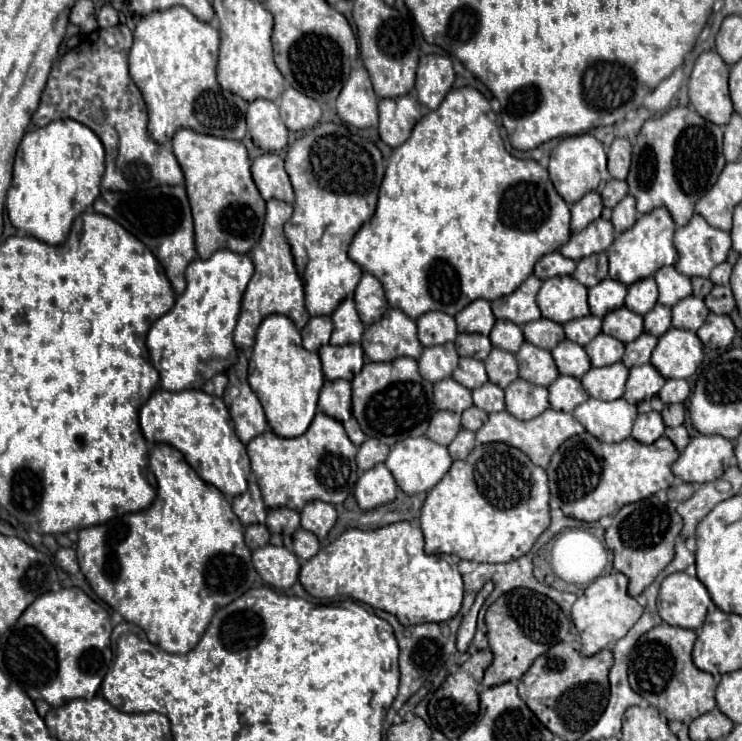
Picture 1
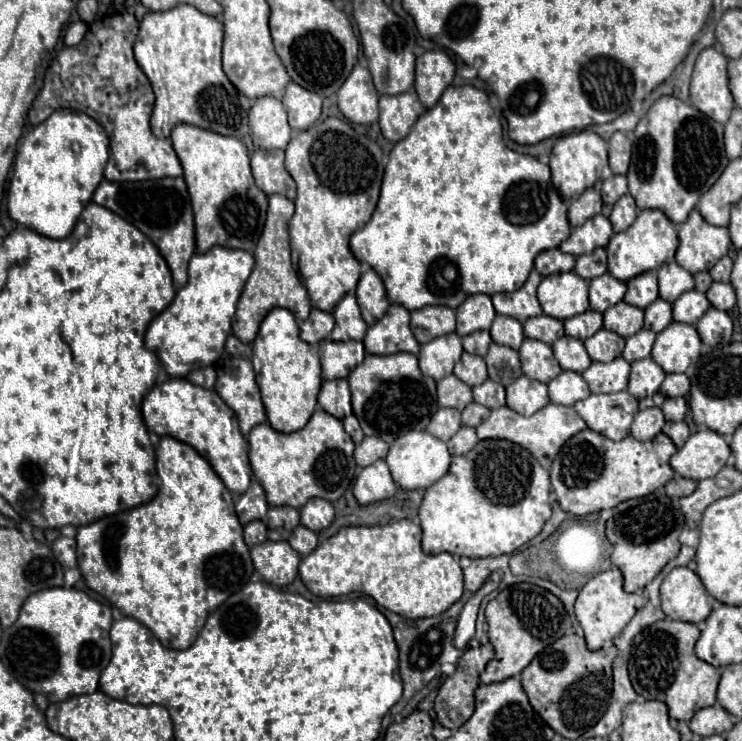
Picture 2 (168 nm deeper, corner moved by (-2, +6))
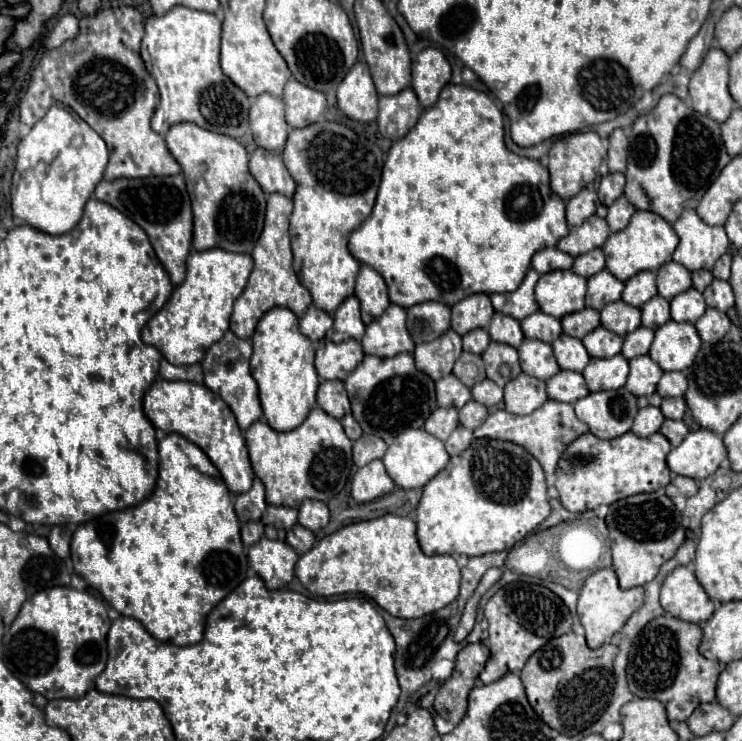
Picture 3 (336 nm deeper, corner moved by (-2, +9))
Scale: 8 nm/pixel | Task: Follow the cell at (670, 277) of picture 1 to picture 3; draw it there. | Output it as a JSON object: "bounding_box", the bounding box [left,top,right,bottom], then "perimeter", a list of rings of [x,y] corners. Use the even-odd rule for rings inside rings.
{"bounding_box":[658,262,692,300],"perimeter":[[[668,262],[658,270],[658,294],[662,298],[672,300],[676,294],[688,288],[692,288],[692,278],[682,264]]]}

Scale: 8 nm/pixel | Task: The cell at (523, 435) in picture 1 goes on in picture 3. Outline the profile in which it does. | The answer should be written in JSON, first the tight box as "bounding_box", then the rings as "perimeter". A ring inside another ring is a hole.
{"bounding_box":[474,400,588,478],"perimeter":[[[546,400],[538,410],[534,410],[532,414],[526,414],[526,416],[516,416],[508,410],[494,410],[486,418],[486,422],[480,428],[474,430],[474,436],[476,438],[510,440],[510,442],[516,442],[516,444],[524,446],[542,464],[546,476],[552,478],[552,474],[556,470],[556,464],[558,464],[558,458],[562,456],[566,444],[570,444],[572,440],[576,440],[584,432],[588,432],[588,426],[576,418],[572,404]]]}

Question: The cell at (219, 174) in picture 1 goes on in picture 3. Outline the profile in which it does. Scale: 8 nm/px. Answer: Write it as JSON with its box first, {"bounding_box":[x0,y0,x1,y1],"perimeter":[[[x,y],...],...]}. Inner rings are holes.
{"bounding_box":[166,122,266,254],"perimeter":[[[190,122],[172,126],[166,134],[166,144],[182,166],[188,196],[192,198],[194,248],[198,252],[222,248],[250,254],[264,224],[266,194],[248,170],[246,148],[230,136],[204,130]]]}

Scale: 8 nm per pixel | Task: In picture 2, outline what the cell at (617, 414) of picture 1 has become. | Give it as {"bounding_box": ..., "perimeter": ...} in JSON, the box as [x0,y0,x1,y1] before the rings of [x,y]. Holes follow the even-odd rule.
{"bounding_box":[574,391,638,441],"perimeter":[[[628,391],[590,395],[578,401],[574,409],[592,431],[612,441],[620,441],[630,435],[630,425],[638,413],[638,399]]]}

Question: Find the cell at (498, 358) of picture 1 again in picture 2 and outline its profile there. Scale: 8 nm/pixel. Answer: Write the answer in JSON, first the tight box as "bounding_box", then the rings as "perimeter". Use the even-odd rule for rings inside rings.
{"bounding_box":[484,343,522,387],"perimeter":[[[492,343],[488,349],[488,355],[484,359],[488,365],[488,377],[504,387],[522,375],[518,351],[510,349],[510,347]]]}

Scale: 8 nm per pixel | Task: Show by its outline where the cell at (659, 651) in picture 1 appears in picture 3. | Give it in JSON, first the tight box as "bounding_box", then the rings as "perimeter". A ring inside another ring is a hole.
{"bounding_box":[628,616,722,720],"perimeter":[[[658,616],[648,622],[636,636],[628,656],[628,686],[638,698],[656,698],[664,702],[670,720],[688,720],[702,702],[716,700],[716,680],[722,664],[706,660],[698,652],[702,630],[698,624],[684,622],[674,616]]]}

